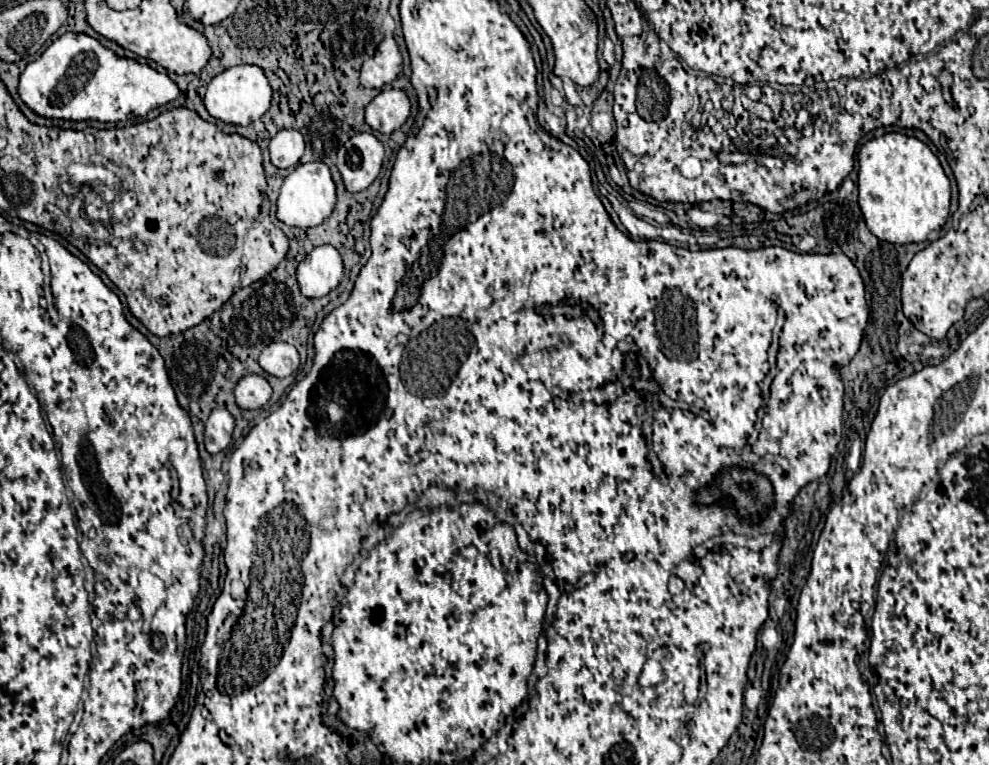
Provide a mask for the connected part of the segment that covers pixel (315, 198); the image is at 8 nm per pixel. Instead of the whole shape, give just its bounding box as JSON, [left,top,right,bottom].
[277,161,335,227]

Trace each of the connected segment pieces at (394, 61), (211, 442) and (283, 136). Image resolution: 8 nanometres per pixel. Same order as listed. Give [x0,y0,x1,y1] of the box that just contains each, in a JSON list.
[[359,37,403,89],[205,407,235,453],[269,129,303,169]]

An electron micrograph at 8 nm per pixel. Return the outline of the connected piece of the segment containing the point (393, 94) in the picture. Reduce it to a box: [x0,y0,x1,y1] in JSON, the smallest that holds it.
[365,89,411,135]

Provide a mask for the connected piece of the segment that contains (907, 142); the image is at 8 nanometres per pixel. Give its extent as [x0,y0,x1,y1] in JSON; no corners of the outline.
[859,133,951,245]

